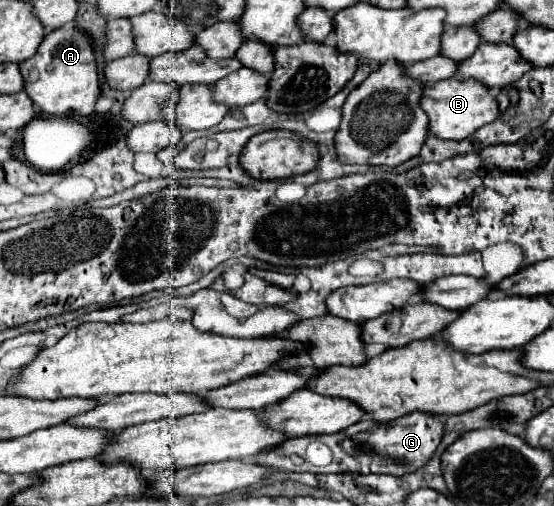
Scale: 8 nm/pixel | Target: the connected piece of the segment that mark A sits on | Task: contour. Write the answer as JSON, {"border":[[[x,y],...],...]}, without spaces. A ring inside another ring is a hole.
{"border":[[[74,23],[50,31],[44,35],[34,57],[22,61],[20,73],[24,79],[24,91],[42,113],[54,117],[78,119],[94,111],[94,103],[100,97],[100,83],[96,75],[96,59],[90,39],[74,27]]]}

